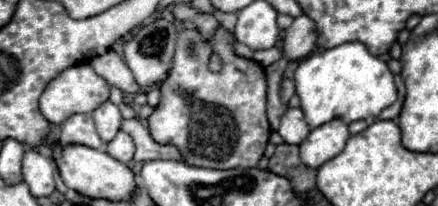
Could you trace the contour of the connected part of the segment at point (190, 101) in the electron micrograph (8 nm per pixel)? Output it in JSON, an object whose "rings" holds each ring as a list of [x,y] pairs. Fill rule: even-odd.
{"rings":[[[218,27],[208,41],[200,37],[198,29],[182,29],[178,33],[172,69],[160,83],[160,103],[148,117],[148,129],[158,143],[180,147],[188,165],[210,169],[254,167],[264,155],[270,135],[264,67],[252,59],[238,57],[232,49],[234,41],[234,33],[224,27]],[[188,45],[196,49],[190,51]],[[210,53],[220,53],[224,61],[220,73],[208,69]]]}

